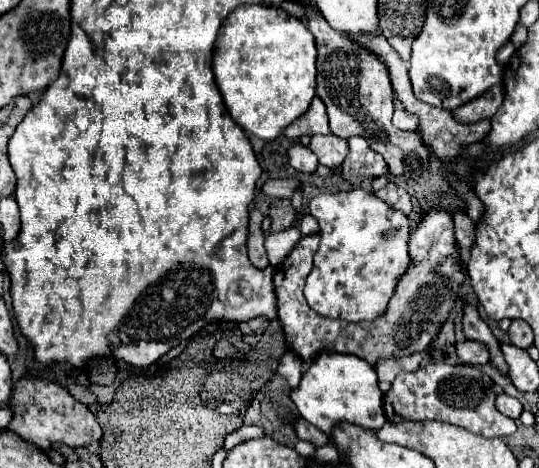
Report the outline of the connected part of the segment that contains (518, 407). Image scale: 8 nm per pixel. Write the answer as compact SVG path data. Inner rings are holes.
M502 392L502 394L496 396L496 408L498 408L502 414L506 414L506 416L510 416L510 418L514 418L514 420L518 420L518 416L520 416L520 412L522 412L522 404L520 404L516 398L512 398L510 394L506 394L506 392Z

